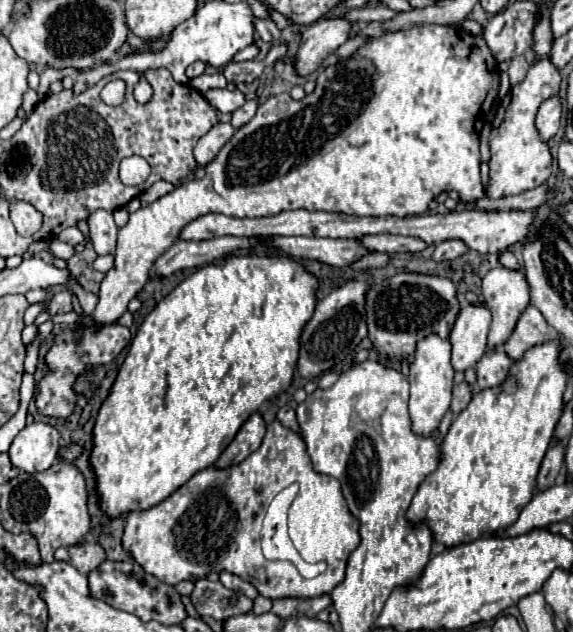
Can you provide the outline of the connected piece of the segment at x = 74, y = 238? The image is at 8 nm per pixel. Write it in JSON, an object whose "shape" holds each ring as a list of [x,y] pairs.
{"shape":[[[66,228],[66,230],[62,230],[56,238],[64,240],[64,242],[68,242],[68,244],[72,244],[72,246],[76,246],[76,244],[86,246],[86,244],[88,244],[88,240],[84,238],[84,234],[82,234],[78,228]]]}

